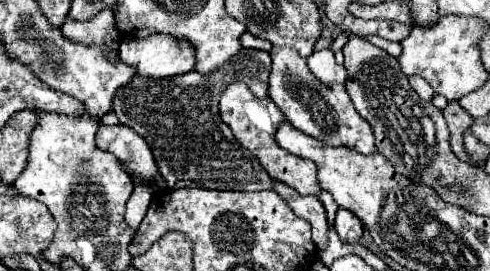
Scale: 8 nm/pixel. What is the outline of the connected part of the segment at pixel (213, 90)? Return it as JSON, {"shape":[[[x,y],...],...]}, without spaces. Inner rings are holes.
{"shape":[[[241,49],[225,67],[219,67],[217,71],[211,71],[209,75],[201,75],[197,71],[189,71],[183,75],[175,77],[165,77],[165,79],[131,79],[125,87],[119,87],[113,95],[113,113],[117,115],[121,125],[133,127],[151,147],[155,161],[159,165],[159,173],[165,177],[169,189],[179,189],[179,187],[203,187],[203,189],[233,189],[233,191],[261,191],[261,189],[271,189],[281,199],[287,201],[291,211],[297,217],[303,217],[311,223],[313,227],[313,243],[317,245],[319,251],[327,247],[327,215],[325,207],[317,197],[303,197],[291,187],[273,181],[267,171],[261,167],[257,157],[241,147],[241,143],[235,141],[233,133],[229,127],[223,127],[223,121],[219,119],[219,95],[225,91],[225,87],[233,81],[243,81],[257,97],[267,97],[267,81],[269,81],[269,69],[271,69],[271,57],[265,51],[257,49]]]}

